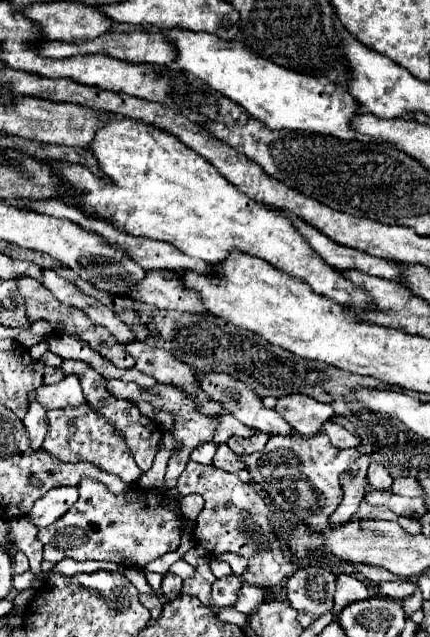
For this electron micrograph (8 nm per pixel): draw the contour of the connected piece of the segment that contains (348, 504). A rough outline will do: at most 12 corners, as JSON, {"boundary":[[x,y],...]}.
{"boundary":[[369,455],[343,475],[343,501],[329,517],[331,527],[351,519],[363,501]]}

